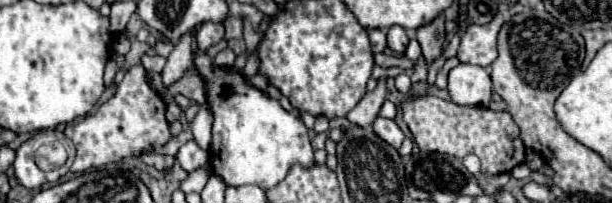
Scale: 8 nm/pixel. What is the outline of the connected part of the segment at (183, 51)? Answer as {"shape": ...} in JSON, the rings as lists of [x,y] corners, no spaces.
{"shape":[[[191,33],[183,35],[181,41],[175,45],[175,49],[171,51],[171,55],[167,57],[167,65],[161,71],[161,79],[165,83],[165,87],[173,85],[179,77],[183,77],[185,73],[197,73],[195,63],[189,61],[189,39]]]}

